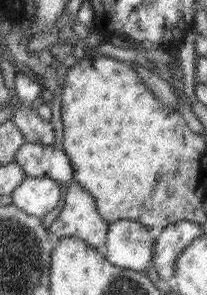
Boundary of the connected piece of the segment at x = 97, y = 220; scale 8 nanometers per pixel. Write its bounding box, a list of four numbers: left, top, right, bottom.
[49,182,109,252]

